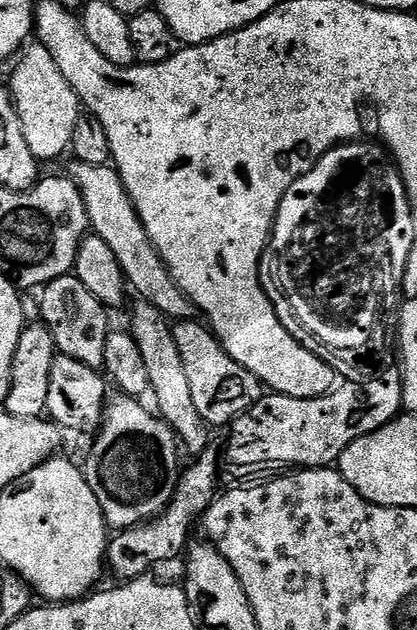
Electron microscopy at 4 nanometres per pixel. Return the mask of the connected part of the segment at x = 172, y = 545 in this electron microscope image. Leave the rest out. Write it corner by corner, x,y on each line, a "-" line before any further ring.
216,440
209,441
208,447
201,454
195,455
192,467
181,473
174,496
170,504
158,517
148,522
139,522
129,530
122,530
111,535
106,555
106,566
116,577
117,583
132,582
136,578
143,578
155,566
163,562
172,562
183,555
193,537
192,525
199,523
204,513
211,508
212,503
228,490
249,490
258,488
274,478
281,477
279,466
234,466
227,461
222,453
222,446

